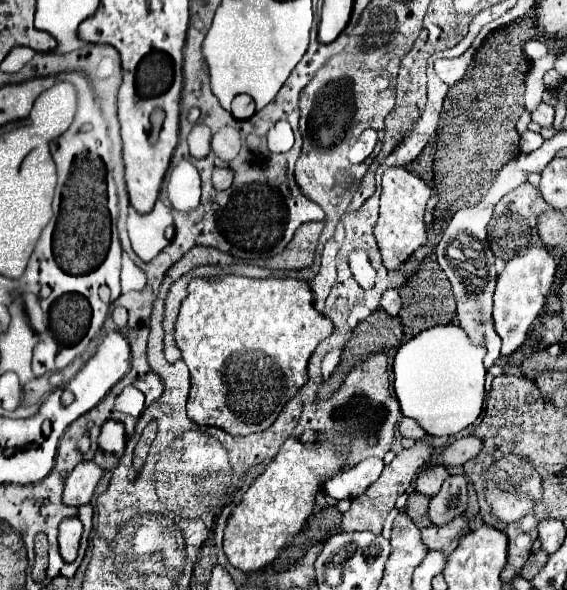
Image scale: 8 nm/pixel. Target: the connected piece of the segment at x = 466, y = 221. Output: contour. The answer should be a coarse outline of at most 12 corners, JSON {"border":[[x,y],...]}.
{"border":[[505,186],[453,214],[437,262],[465,334],[501,356],[491,318],[495,256],[487,224]]}

